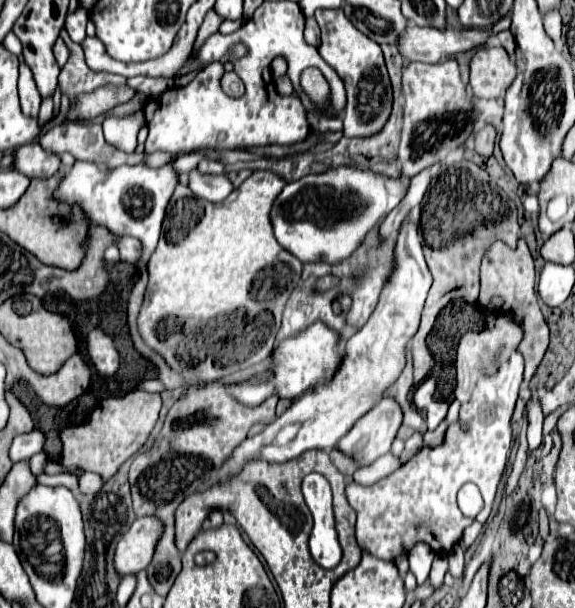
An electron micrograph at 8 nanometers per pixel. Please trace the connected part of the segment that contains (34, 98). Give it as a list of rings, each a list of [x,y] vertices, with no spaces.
[[[25,61],[19,63],[19,99],[21,99],[21,109],[25,111],[25,115],[31,115],[31,117],[39,115],[41,95],[35,87],[33,73],[29,71]]]

